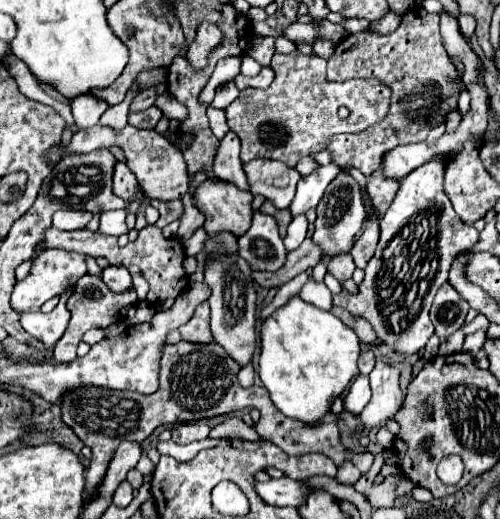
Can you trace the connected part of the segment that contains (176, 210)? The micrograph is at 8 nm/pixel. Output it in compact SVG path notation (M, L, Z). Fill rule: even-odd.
M174 199L174 201L150 201L152 207L156 207L160 211L160 219L154 223L158 229L162 229L164 225L176 221L180 215L182 215L182 201L180 199Z

